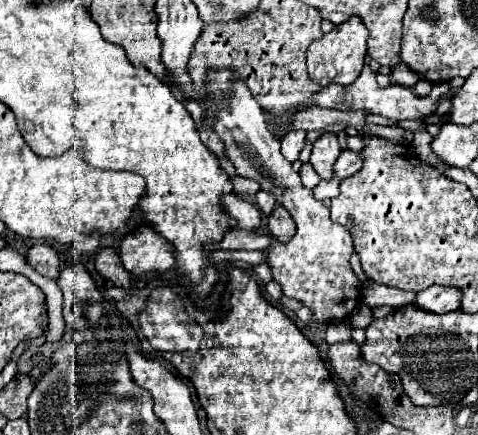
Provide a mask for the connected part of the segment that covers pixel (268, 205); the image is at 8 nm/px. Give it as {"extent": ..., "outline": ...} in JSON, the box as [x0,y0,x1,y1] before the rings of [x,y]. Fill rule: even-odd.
{"extent":[255,190,275,216],"outline":[[[259,190],[257,196],[255,196],[255,204],[257,204],[257,208],[259,208],[265,216],[269,216],[269,214],[273,212],[273,208],[275,208],[275,198],[273,198],[269,192]]]}

